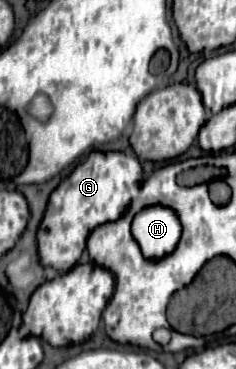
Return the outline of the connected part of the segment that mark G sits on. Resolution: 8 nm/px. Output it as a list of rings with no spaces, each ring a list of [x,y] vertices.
[[[109,151],[109,153],[91,153],[81,165],[73,169],[73,173],[51,193],[49,207],[45,211],[43,223],[37,233],[39,257],[45,267],[53,267],[57,271],[69,271],[77,265],[81,253],[85,251],[85,243],[89,233],[97,225],[105,223],[121,223],[117,221],[131,199],[139,193],[143,181],[143,169],[135,155]]]

